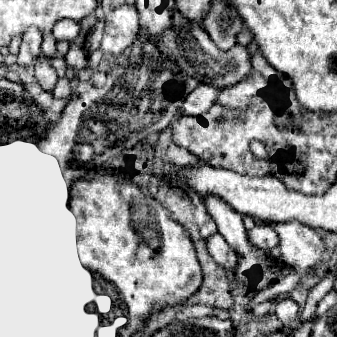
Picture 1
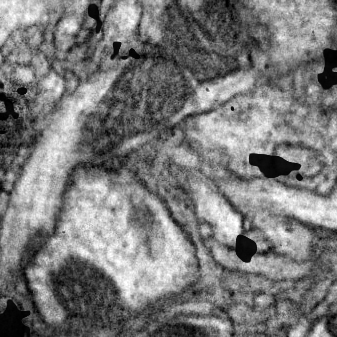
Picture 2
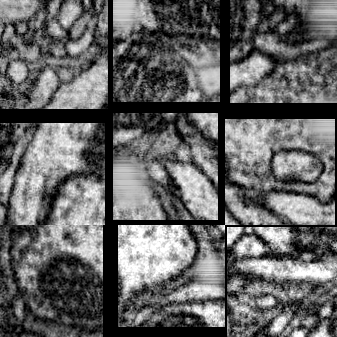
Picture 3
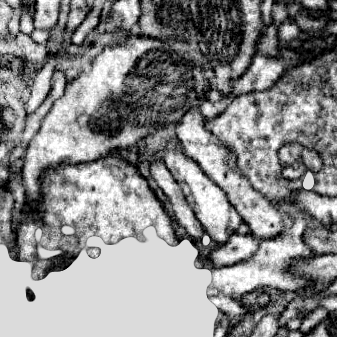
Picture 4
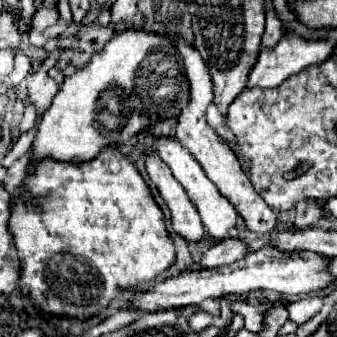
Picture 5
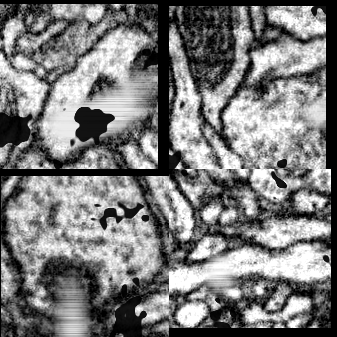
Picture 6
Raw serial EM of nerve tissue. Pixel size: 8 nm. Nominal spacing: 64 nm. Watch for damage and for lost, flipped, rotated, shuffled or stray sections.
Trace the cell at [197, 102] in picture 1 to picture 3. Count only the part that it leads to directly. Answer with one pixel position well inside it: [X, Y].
[258, 66]

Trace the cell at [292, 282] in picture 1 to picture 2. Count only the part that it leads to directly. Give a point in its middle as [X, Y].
[289, 238]

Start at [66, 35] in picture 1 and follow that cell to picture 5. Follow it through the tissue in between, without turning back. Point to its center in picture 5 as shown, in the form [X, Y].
[79, 1]

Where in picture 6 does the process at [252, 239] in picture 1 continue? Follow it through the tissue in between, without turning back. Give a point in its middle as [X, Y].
[209, 246]

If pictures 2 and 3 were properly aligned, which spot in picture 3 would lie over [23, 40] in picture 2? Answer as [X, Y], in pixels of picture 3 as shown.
[18, 36]

